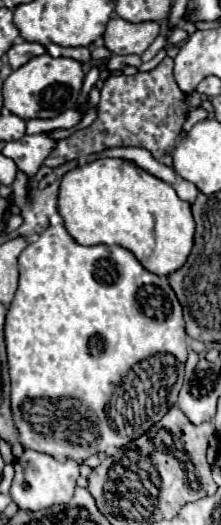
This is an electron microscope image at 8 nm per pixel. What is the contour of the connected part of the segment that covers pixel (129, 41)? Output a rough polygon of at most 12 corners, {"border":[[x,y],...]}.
{"border":[[108,21],[104,45],[116,55],[142,55],[160,23]]}

